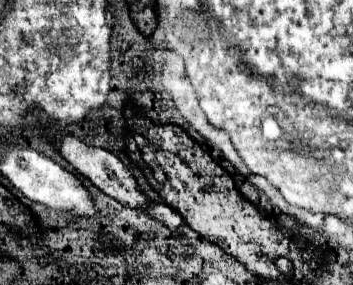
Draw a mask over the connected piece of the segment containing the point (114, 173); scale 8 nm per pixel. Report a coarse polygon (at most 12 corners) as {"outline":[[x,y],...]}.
{"outline":[[62,138],[62,154],[122,206],[180,236],[182,216],[152,202],[116,154]]}

